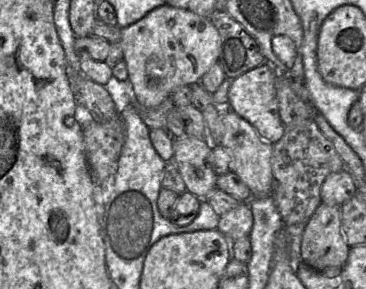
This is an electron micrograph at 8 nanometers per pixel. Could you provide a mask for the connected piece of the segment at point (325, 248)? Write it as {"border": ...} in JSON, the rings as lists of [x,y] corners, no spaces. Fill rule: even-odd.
{"border":[[[321,202],[304,226],[301,262],[320,272],[330,266],[344,267],[349,250],[342,231],[341,206]]]}

